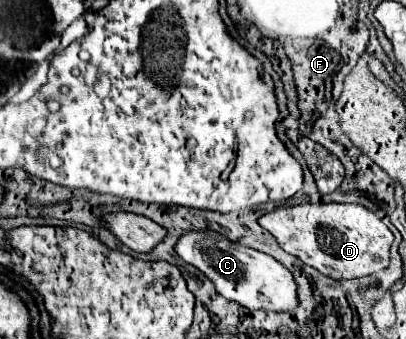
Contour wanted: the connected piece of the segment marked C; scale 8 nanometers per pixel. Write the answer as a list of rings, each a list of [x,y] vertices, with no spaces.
[[[215,231],[187,233],[177,241],[175,251],[185,263],[205,273],[215,283],[217,293],[221,293],[229,301],[235,301],[251,311],[261,309],[277,313],[295,313],[299,309],[299,295],[297,295],[299,287],[291,271],[281,263],[277,263],[267,253],[233,243]]]

